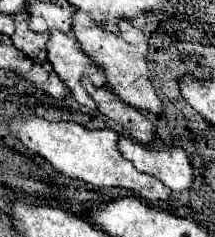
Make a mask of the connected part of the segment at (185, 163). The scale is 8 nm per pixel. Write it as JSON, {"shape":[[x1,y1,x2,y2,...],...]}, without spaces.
{"shape":[[127,137,119,139,119,149,139,171,157,177,171,191,189,191,195,181,195,167,181,147,149,149]]}

